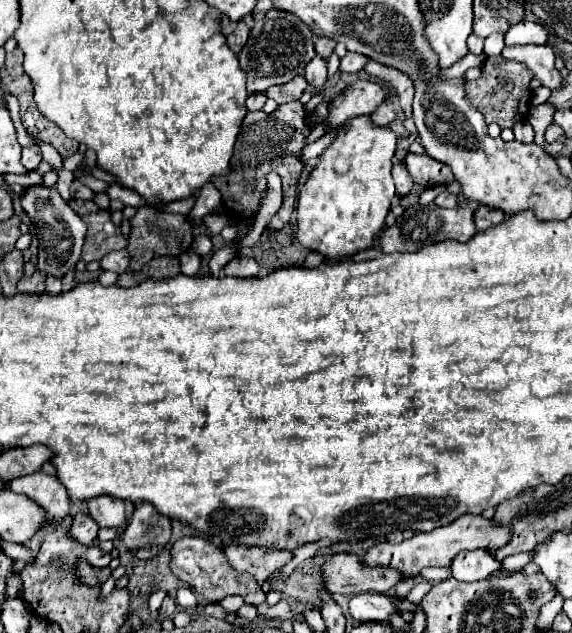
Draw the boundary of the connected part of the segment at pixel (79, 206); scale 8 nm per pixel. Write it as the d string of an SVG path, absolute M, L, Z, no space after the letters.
M71 200L69 206L87 222L87 240L81 254L85 262L101 260L113 250L127 248L127 238L121 234L121 228L111 222L107 210L99 210L93 202L85 200Z

